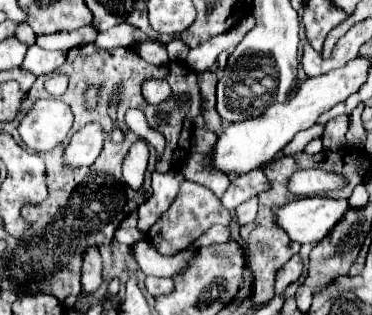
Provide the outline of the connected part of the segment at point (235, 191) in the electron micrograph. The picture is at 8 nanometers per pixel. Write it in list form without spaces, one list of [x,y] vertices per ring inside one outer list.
[[[254,169],[250,173],[246,173],[246,175],[238,175],[230,183],[228,191],[222,197],[222,205],[232,213],[240,203],[244,203],[244,201],[248,201],[252,197],[258,197],[266,189],[270,189],[270,181],[264,175],[264,169]]]

